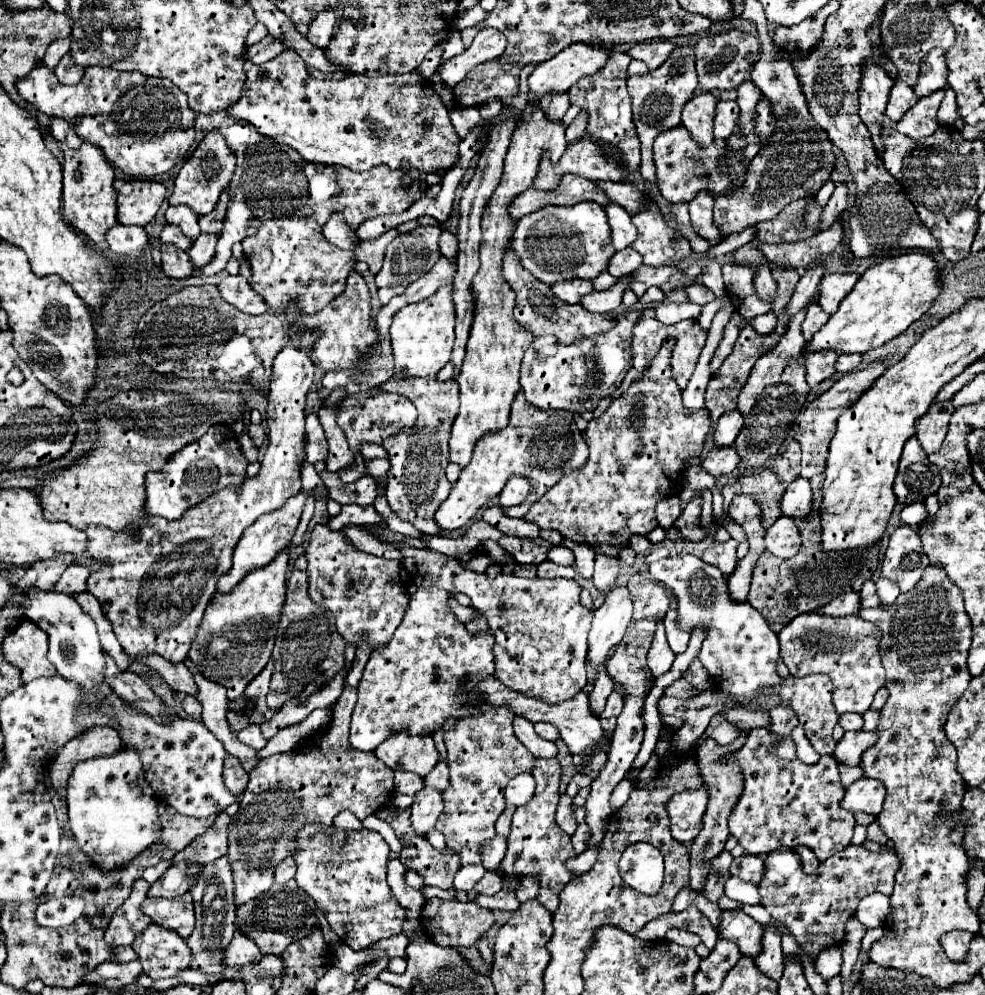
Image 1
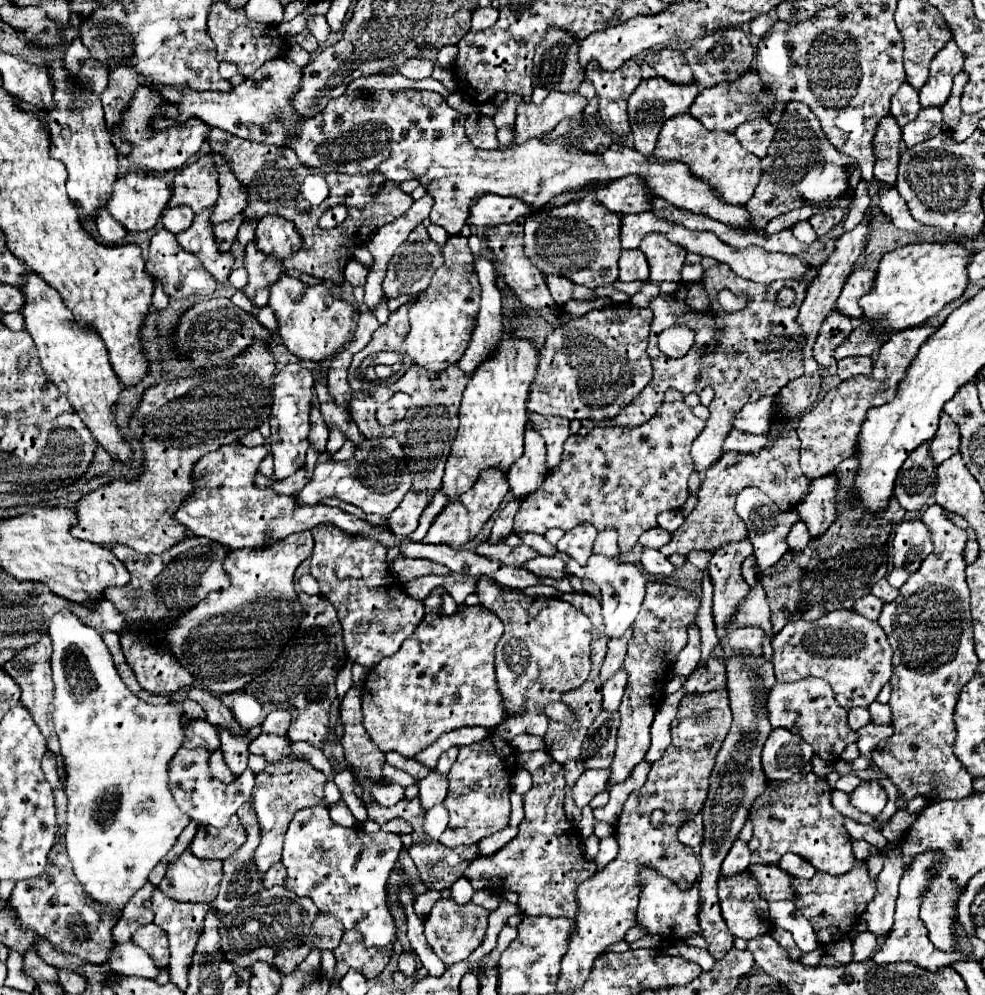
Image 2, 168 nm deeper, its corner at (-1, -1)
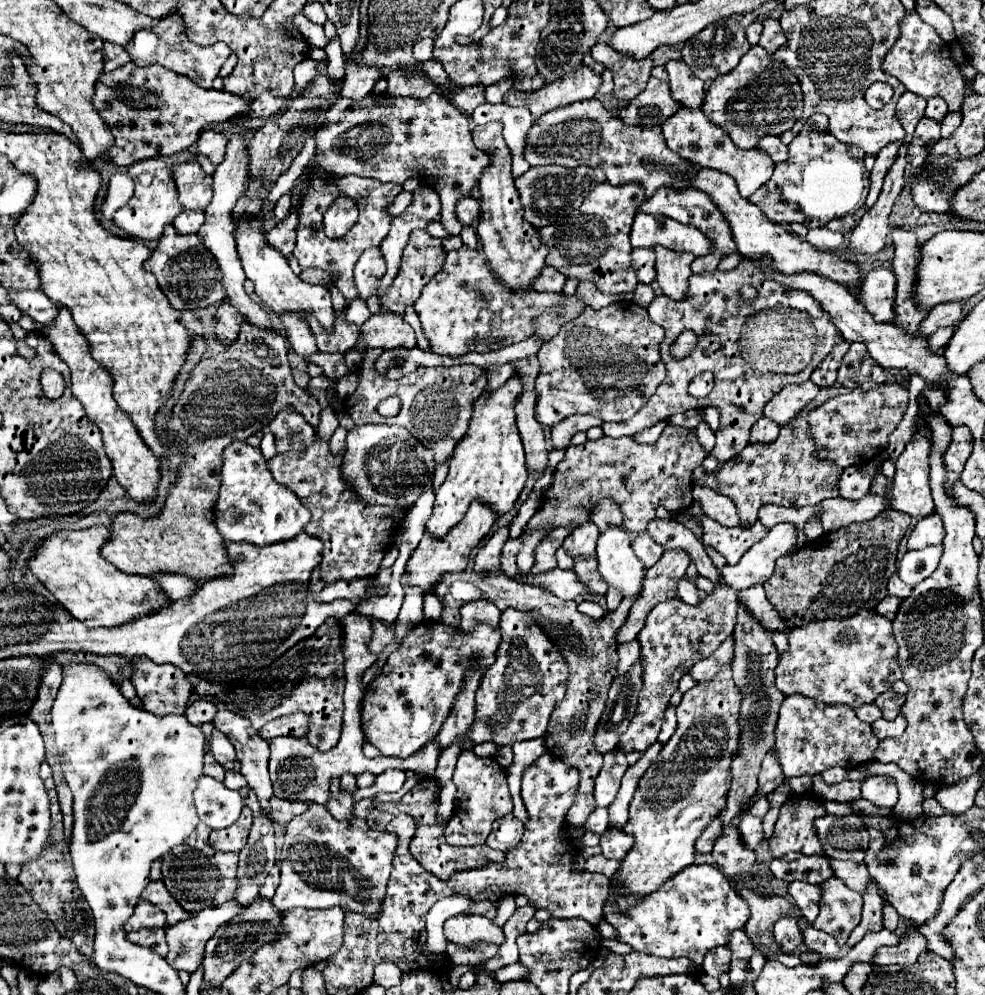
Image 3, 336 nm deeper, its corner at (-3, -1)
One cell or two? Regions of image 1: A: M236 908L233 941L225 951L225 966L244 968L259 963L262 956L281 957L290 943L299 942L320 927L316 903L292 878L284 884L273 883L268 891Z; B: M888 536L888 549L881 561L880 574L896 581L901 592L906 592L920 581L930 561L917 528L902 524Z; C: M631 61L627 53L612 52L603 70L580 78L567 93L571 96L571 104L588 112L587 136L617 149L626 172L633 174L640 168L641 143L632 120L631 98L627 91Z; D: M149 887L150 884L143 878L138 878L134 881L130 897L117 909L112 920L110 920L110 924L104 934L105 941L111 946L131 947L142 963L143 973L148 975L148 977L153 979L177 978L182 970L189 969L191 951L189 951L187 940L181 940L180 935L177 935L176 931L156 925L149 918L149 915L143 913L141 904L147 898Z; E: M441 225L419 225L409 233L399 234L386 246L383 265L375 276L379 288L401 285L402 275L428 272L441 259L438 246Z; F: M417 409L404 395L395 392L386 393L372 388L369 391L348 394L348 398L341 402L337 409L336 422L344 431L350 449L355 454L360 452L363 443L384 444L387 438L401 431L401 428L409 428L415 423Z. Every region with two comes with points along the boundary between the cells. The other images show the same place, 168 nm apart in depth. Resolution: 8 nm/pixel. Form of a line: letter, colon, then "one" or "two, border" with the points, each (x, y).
A: two, border (235, 930), (250, 938), (263, 955)
B: one
C: one
D: two, border (152, 922), (135, 935), (131, 946)
E: one
F: one

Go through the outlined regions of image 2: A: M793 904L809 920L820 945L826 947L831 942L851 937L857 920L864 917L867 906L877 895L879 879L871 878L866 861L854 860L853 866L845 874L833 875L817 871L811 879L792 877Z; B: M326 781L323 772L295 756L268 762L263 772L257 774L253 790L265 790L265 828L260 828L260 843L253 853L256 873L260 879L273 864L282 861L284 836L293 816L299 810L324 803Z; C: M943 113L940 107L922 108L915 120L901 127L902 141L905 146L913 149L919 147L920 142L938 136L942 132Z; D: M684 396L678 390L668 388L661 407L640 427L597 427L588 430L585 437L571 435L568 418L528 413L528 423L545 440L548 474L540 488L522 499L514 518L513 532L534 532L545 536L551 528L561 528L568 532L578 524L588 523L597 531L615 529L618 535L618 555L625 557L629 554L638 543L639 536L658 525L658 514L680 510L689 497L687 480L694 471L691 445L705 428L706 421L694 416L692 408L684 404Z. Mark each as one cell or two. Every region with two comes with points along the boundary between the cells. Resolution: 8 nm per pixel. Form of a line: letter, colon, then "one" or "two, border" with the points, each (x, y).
A: one
B: one
C: one
D: two, border (570, 434), (563, 444), (560, 462), (548, 471)

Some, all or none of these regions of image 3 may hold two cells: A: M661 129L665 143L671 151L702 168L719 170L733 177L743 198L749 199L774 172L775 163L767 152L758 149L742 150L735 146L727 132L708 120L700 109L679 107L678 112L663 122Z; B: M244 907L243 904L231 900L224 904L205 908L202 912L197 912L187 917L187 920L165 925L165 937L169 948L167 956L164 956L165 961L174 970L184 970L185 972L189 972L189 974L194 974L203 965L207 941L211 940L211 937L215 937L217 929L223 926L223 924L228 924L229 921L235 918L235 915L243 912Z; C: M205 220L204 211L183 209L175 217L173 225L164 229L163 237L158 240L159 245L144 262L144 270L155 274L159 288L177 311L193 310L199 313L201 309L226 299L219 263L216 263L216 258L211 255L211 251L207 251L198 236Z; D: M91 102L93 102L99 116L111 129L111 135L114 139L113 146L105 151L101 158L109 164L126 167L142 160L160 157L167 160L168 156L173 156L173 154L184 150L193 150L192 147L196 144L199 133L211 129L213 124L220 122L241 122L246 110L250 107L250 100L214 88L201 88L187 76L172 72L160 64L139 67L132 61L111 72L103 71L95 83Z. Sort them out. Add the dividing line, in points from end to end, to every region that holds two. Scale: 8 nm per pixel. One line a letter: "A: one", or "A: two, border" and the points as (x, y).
A: one
B: one
C: two, border (171, 225), (183, 234), (197, 233)
D: one

